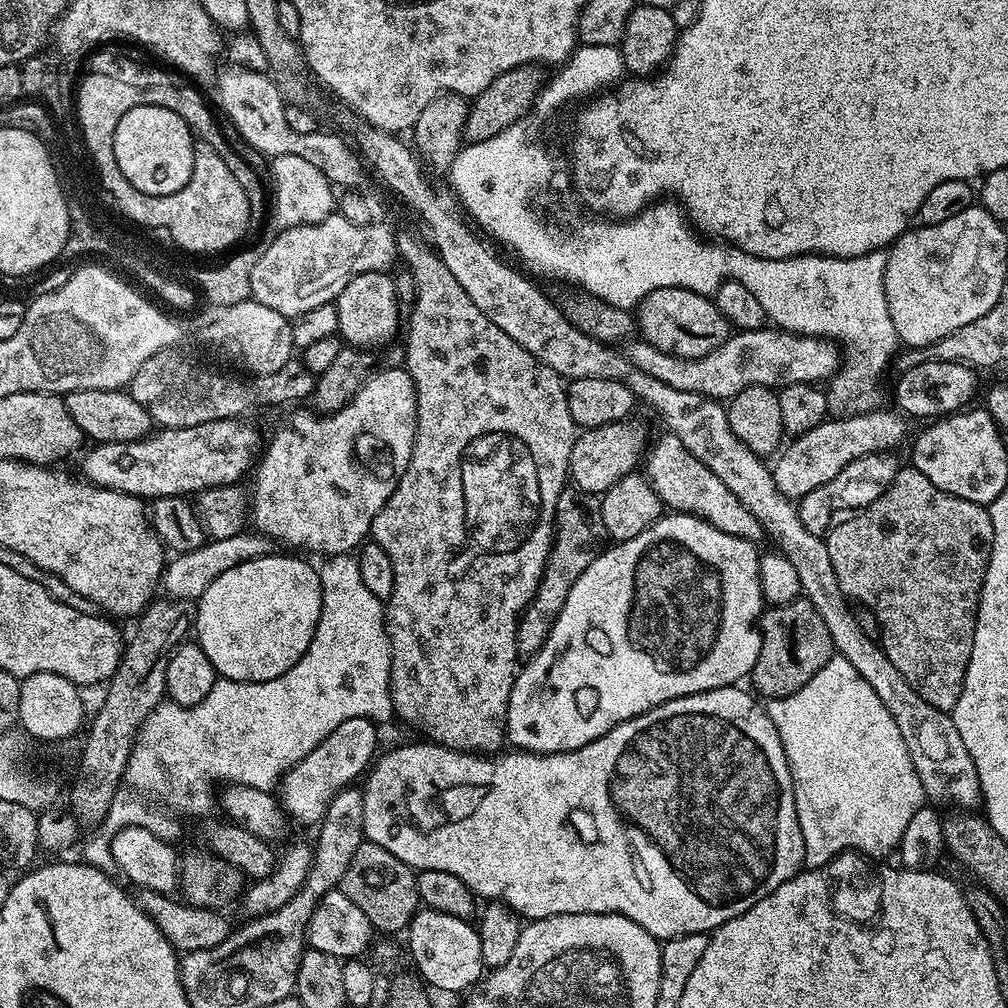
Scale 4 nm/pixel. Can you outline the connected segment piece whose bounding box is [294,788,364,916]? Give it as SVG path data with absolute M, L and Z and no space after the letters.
M345 789L334 796L331 803L323 811L322 817L324 816L324 818L318 832L318 838L316 842L314 841L310 870L294 902L297 904L297 910L302 912L304 916L312 914L320 898L318 896L326 890L332 889L330 891L333 891L339 885L354 850L363 841L362 812L358 810L358 800L362 796L363 791L361 789Z

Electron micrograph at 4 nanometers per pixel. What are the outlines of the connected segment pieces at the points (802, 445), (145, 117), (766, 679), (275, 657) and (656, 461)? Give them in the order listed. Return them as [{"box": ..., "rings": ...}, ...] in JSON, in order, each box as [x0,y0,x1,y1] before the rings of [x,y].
[{"box":[770,411,909,502],"rings":[[[880,411],[857,412],[855,416],[828,418],[823,424],[814,426],[814,430],[795,437],[791,441],[792,445],[788,449],[785,447],[775,457],[776,465],[771,465],[770,471],[777,490],[789,500],[799,502],[806,494],[810,494],[810,490],[818,490],[818,486],[830,482],[830,478],[838,475],[850,462],[863,456],[892,450],[895,444],[902,443],[904,435],[908,432],[909,421],[899,411]]]},{"box":[112,106,196,196],"rings":[[[134,106],[118,122],[112,149],[122,174],[146,196],[169,196],[190,182],[196,149],[194,135],[186,120],[163,106]]]},{"box":[750,598,834,698],"rings":[[[797,598],[789,604],[765,607],[758,617],[758,627],[760,649],[750,673],[750,681],[753,684],[751,687],[761,697],[779,698],[798,691],[834,655],[830,630],[826,630],[822,614],[814,610],[809,600]]]},{"box":[194,556,323,682],"rings":[[[256,556],[218,574],[206,586],[195,605],[197,608],[194,608],[195,639],[206,658],[210,658],[217,677],[241,682],[278,678],[286,670],[290,670],[290,666],[298,663],[310,646],[314,630],[320,621],[323,601],[320,574],[315,567],[312,569],[306,561],[295,560],[292,556]]]},{"box":[646,434,764,541],"rings":[[[667,434],[661,436],[661,440],[653,448],[651,445],[646,456],[646,464],[648,460],[646,479],[658,494],[661,505],[676,514],[697,516],[699,520],[705,520],[719,532],[725,532],[739,540],[763,541],[764,528],[758,522],[758,518],[750,514],[747,506],[716,477],[714,472],[702,462],[698,462],[698,458],[694,458],[672,436]]]}]

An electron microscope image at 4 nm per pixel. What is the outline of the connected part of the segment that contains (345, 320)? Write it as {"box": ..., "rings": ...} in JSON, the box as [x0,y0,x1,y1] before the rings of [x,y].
{"box":[334,271,401,348],"rings":[[[383,271],[360,272],[347,279],[341,292],[334,297],[336,304],[336,324],[339,335],[345,345],[353,344],[356,348],[372,348],[375,344],[384,344],[396,332],[396,327],[401,327],[400,308],[396,305],[396,288],[392,285],[392,280]]]}

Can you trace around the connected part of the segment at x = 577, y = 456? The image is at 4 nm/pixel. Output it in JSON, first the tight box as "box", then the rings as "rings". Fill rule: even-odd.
{"box":[568,418,646,494],"rings":[[[625,418],[616,420],[613,424],[607,424],[601,428],[584,430],[577,435],[575,442],[573,442],[572,453],[569,456],[568,471],[570,473],[571,483],[576,483],[577,486],[581,488],[581,490],[579,489],[581,493],[596,492],[595,494],[603,494],[610,485],[617,484],[621,478],[629,475],[629,473],[635,469],[632,467],[634,467],[639,460],[641,463],[642,457],[646,452],[646,444],[644,448],[644,428],[638,421],[632,419],[633,418]]]}

